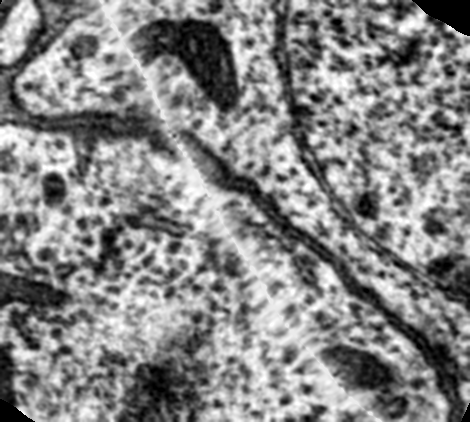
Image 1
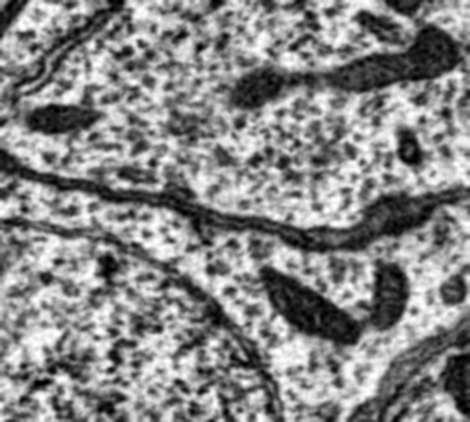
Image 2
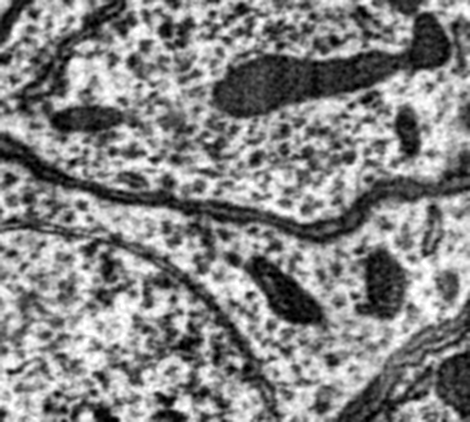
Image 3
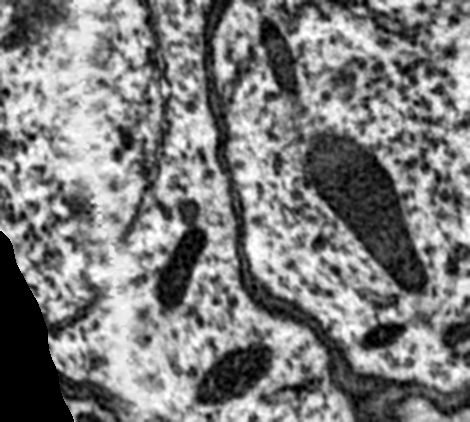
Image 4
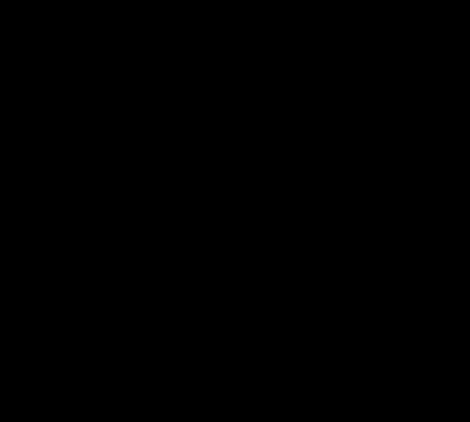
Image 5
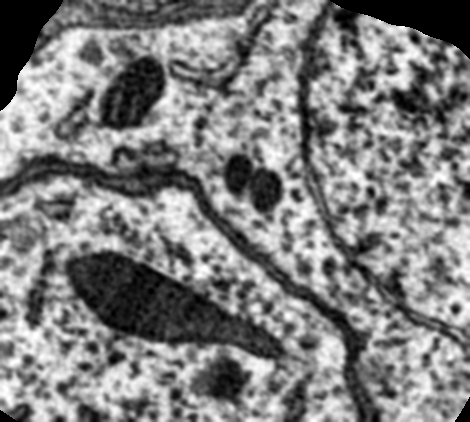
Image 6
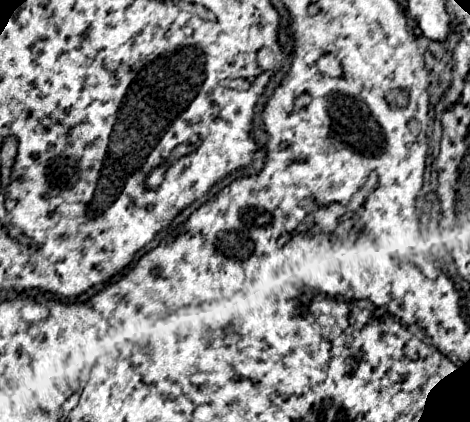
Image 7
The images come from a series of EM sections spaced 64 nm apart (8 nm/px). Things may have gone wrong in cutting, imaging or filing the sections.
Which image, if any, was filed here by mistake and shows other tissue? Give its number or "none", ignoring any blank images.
none

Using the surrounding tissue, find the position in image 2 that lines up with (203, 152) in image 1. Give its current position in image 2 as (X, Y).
(286, 247)

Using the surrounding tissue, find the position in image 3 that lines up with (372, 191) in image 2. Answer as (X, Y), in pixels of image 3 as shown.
(372, 188)

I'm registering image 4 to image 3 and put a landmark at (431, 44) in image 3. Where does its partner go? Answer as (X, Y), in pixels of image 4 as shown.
(456, 336)

